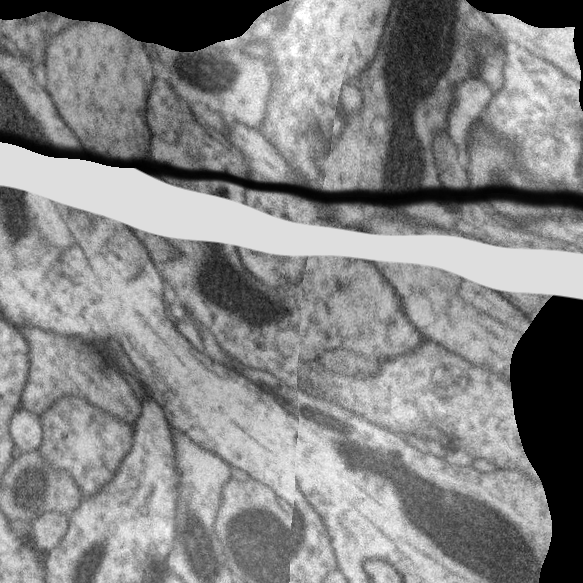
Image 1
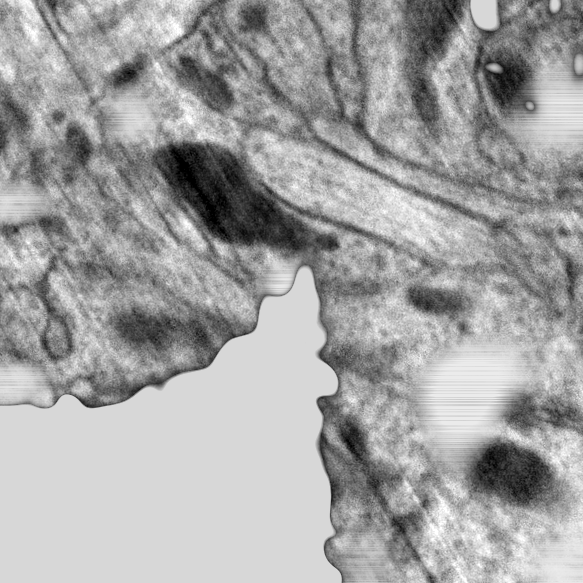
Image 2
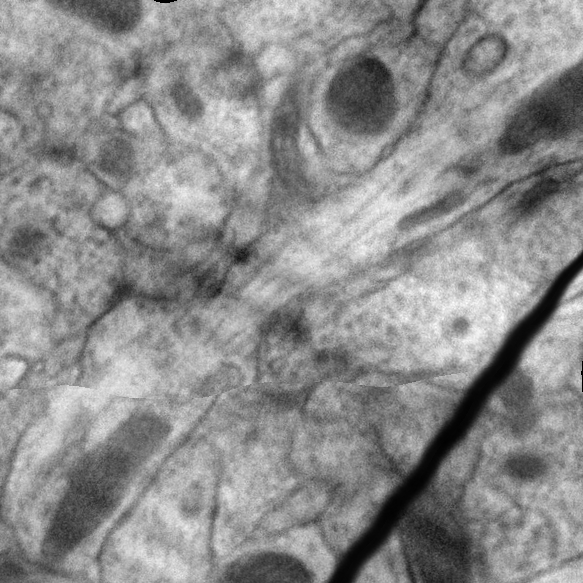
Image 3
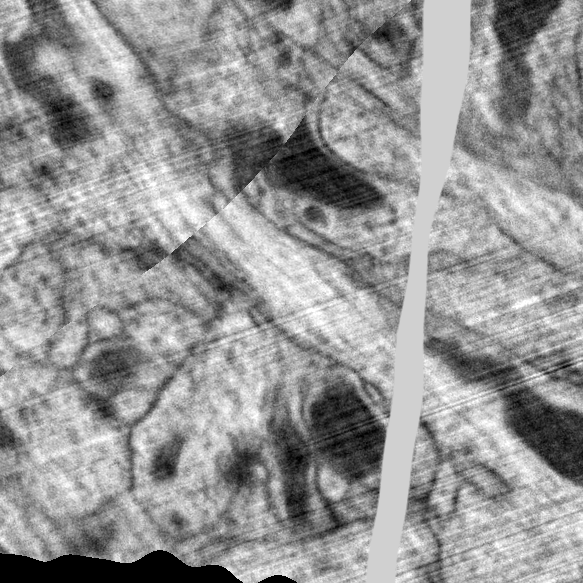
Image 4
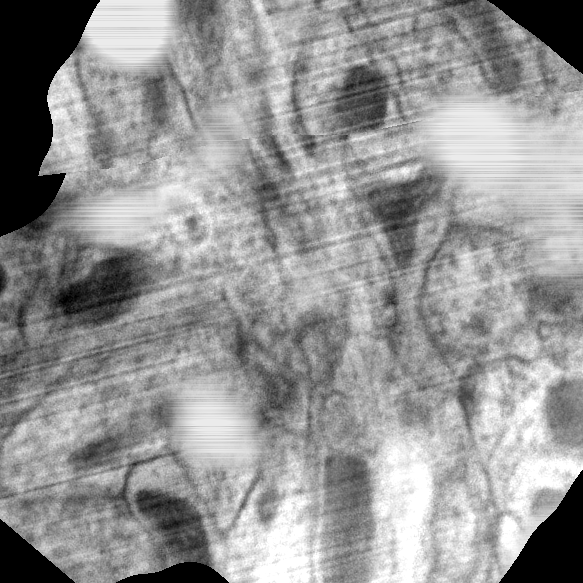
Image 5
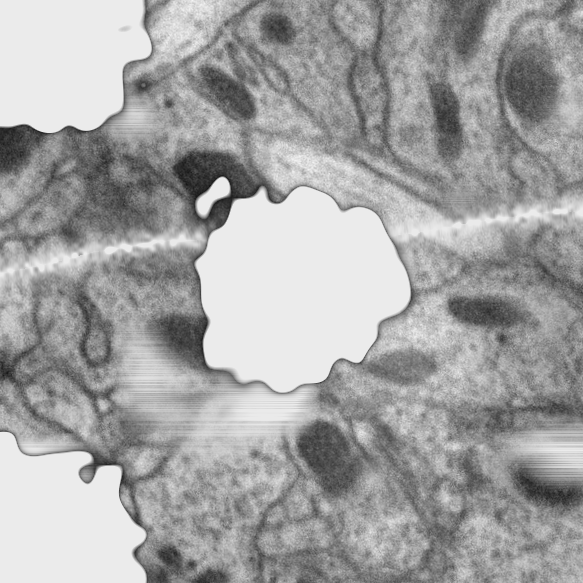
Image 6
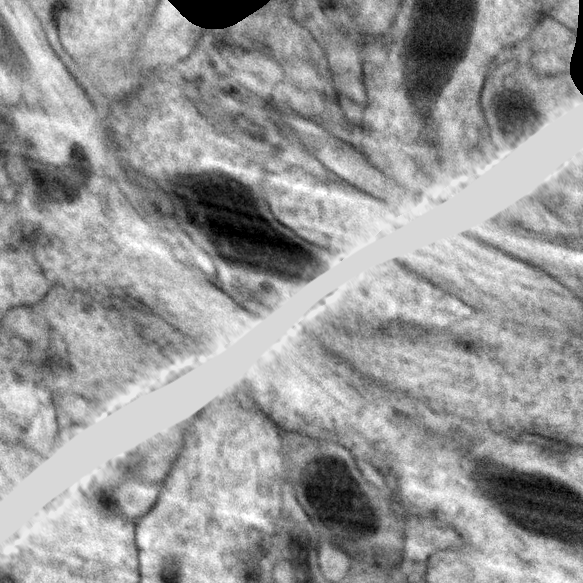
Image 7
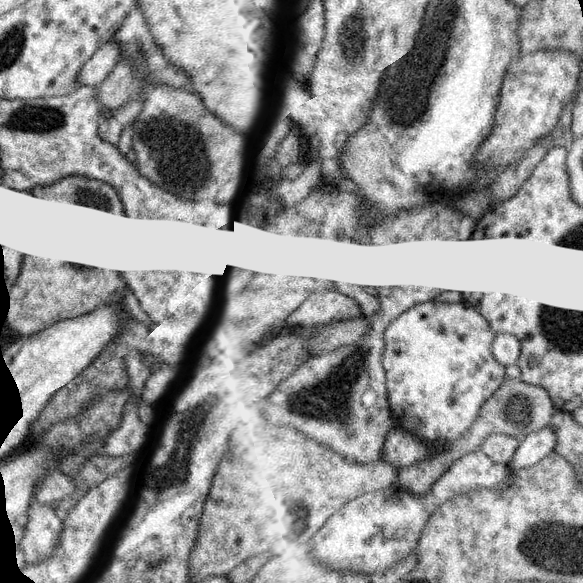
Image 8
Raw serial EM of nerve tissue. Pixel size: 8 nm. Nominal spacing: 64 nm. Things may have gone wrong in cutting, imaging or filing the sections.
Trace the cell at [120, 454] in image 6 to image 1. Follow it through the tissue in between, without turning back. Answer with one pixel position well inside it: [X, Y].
[46, 533]

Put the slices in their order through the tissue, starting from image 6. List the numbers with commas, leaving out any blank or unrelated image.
6, 2, 7, 4, 1, 3, 5, 8

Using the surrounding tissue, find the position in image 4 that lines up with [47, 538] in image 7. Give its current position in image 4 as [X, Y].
[43, 441]

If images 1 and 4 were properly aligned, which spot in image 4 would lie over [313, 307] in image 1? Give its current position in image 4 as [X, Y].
[402, 223]

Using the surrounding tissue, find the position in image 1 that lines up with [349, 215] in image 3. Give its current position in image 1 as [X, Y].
[248, 443]

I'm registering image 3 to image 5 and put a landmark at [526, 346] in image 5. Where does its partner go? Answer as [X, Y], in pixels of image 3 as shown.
[103, 212]

